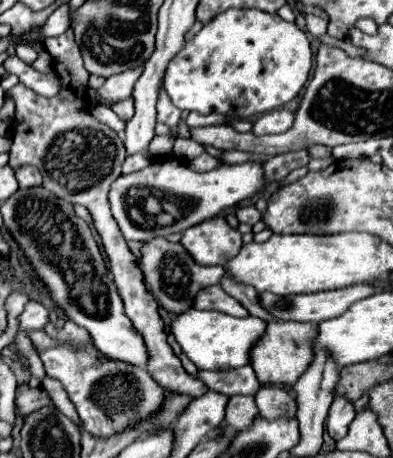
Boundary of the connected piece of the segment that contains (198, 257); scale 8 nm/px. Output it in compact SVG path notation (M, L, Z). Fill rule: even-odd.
M224 217L202 221L184 231L180 243L200 265L224 265L242 247L242 235Z

